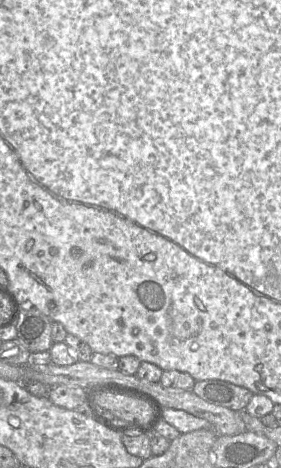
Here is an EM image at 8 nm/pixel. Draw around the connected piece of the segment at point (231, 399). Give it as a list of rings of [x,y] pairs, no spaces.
[[[223,380],[196,381],[191,390],[210,403],[236,412],[246,410],[246,406],[254,394],[245,387]]]

